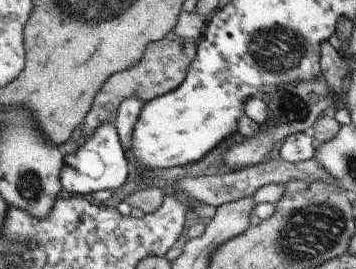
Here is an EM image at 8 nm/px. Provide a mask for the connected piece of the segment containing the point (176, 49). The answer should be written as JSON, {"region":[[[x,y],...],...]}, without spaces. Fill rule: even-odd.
{"region":[[[163,38],[161,41],[149,42],[142,60],[135,67],[120,71],[119,73],[114,73],[103,84],[103,87],[99,90],[99,93],[93,100],[89,113],[86,115],[84,122],[80,126],[81,129],[83,129],[81,136],[89,138],[103,122],[110,121],[113,123],[116,120],[118,107],[124,99],[136,97],[142,104],[145,104],[153,98],[176,90],[185,81],[191,62],[195,59],[196,50],[197,44],[195,44],[195,42],[191,42],[183,38],[177,38],[177,40],[173,40],[173,38]]]}

